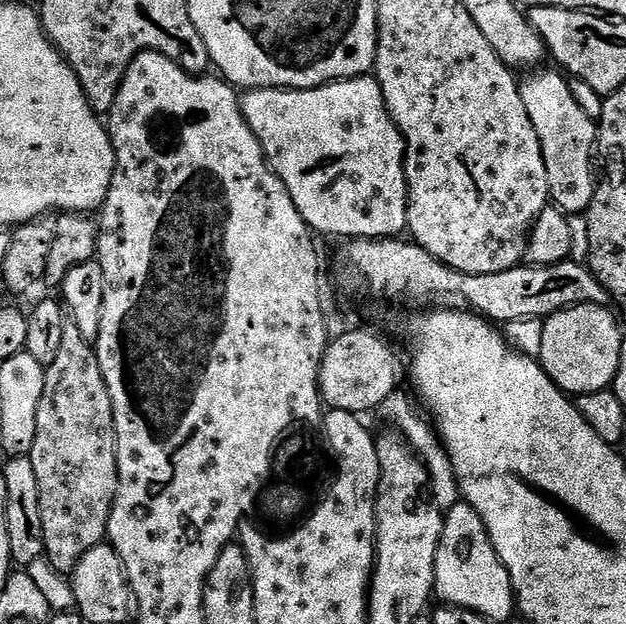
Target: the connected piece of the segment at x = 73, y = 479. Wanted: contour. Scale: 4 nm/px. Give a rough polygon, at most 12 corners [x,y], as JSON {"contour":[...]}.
{"contour":[[66,333],[35,445],[44,557],[109,533],[117,433],[96,349]]}

